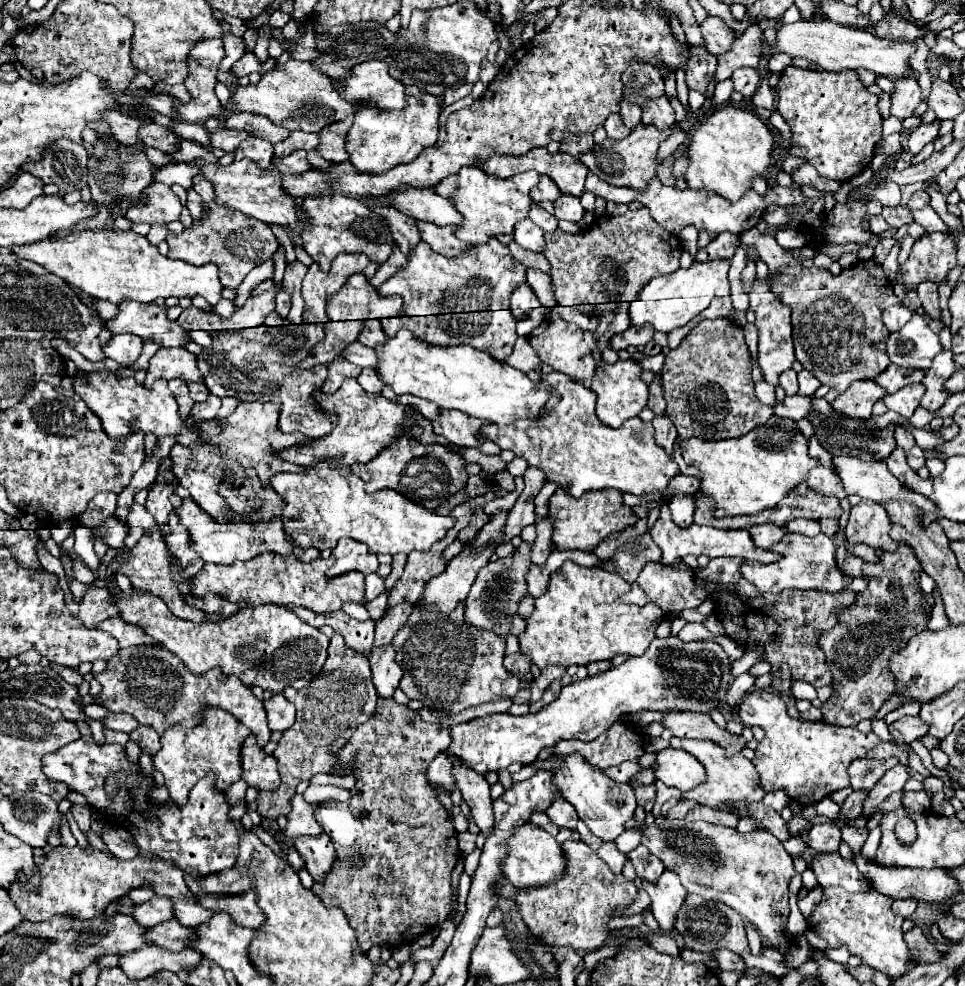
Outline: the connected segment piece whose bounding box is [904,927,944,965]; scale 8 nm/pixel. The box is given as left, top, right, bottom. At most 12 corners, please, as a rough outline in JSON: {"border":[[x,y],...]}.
{"border":[[920,927],[906,931],[916,963],[936,963],[944,953],[936,949]]}

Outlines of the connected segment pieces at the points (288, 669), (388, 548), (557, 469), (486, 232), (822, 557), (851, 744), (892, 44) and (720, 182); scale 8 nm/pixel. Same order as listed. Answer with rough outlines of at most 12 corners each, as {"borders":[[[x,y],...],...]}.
{"borders":[[[136,589],[120,617],[198,675],[306,687],[330,639],[286,607],[198,625]],[[352,471],[276,473],[302,549],[340,537],[376,555],[430,551],[456,523]],[[564,373],[546,419],[488,423],[514,451],[574,497],[592,489],[664,491],[678,465],[652,423],[618,429],[596,393]],[[462,167],[452,203],[470,245],[512,235],[528,217],[538,171],[512,179]],[[786,533],[782,559],[744,561],[760,591],[844,591],[830,537]],[[754,689],[740,721],[766,731],[754,757],[764,791],[814,805],[848,787],[854,759],[908,765],[876,733],[792,719]],[[840,23],[778,27],[778,45],[826,71],[916,75],[914,43]],[[716,109],[688,143],[688,187],[728,201],[774,165],[754,113]]]}

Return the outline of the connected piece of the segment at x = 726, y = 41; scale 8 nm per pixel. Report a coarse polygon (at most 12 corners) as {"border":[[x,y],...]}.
{"border":[[720,17],[700,23],[706,49],[712,55],[728,53],[736,41]]}

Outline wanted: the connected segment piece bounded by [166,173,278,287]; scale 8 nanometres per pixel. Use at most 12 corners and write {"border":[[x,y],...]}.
{"border":[[202,173],[194,191],[204,215],[166,235],[168,257],[216,263],[238,287],[272,259],[278,239],[266,223],[214,201]]}

